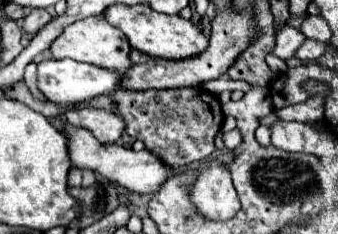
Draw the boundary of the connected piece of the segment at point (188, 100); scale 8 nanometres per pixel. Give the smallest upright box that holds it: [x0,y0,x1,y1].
[76,88,224,168]

